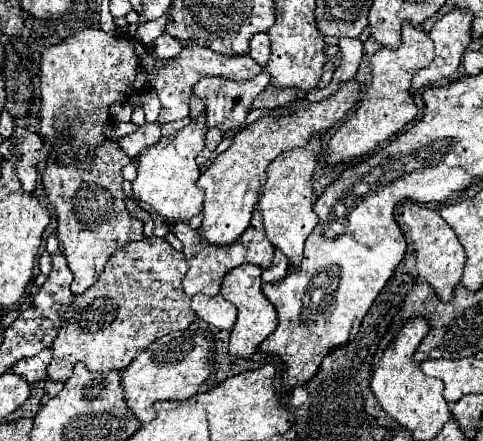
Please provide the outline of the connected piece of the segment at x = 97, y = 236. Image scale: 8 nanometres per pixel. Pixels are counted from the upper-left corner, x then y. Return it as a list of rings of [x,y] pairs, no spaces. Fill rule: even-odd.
[[[107,139],[95,149],[95,155],[91,155],[91,171],[85,171],[83,167],[87,151],[79,151],[75,159],[77,163],[71,165],[47,163],[43,171],[43,185],[57,213],[57,235],[61,245],[65,247],[69,269],[75,275],[73,291],[75,295],[79,295],[99,279],[107,259],[113,255],[115,249],[123,245],[123,241],[143,239],[145,223],[133,217],[125,207],[121,169],[127,163],[131,163],[131,159],[127,157],[127,153],[122,150],[117,140]]]

